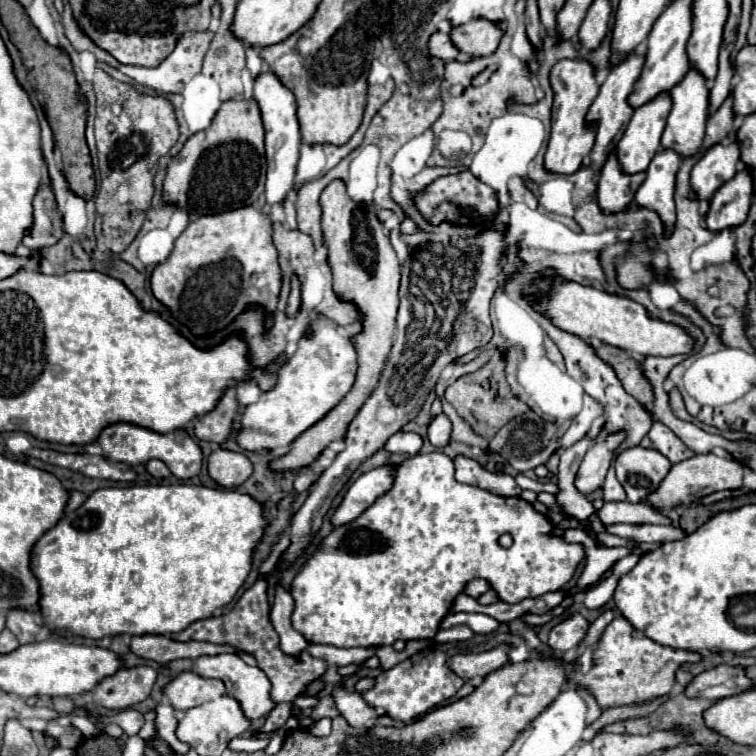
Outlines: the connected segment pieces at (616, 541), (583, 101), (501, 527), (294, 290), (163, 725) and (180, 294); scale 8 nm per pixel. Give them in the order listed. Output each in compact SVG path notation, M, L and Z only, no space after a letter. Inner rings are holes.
M595 515L589 517L589 521L591 521L591 525L593 525L593 529L595 529L595 533L597 533L597 537L603 545L607 545L607 547L633 547L633 545L637 545L637 541L633 541L633 539L623 539L623 537L617 537L617 535L609 535Z
M563 59L551 69L551 85L555 91L555 101L551 139L545 153L545 167L553 173L571 175L587 161L597 133L593 125L585 121L585 113L589 113L589 105L593 103L593 97L597 97L599 93L595 65L591 65L587 59Z
M433 451L427 455L419 453L419 455L399 463L397 473L395 473L395 481L393 481L393 487L389 493L379 497L361 517L357 517L355 521L351 521L347 525L337 527L327 539L323 539L317 553L295 575L295 579L291 583L291 591L289 591L291 597L295 599L295 611L291 615L293 629L299 631L309 643L323 643L323 645L335 645L335 647L381 647L381 645L393 645L397 639L403 639L403 641L433 639L437 629L439 629L441 619L449 613L455 597L465 589L465 585L469 581L473 581L477 577L489 581L489 585L495 589L499 599L505 603L519 603L527 597L541 597L549 591L557 591L557 589L565 587L573 579L585 553L581 553L581 545L567 543L563 535L553 535L553 529L555 529L555 525L551 523L551 519L547 515L539 513L537 509L533 509L533 505L521 497L501 497L501 495L489 493L481 487L459 483L455 479L455 463L445 453L439 453L439 451ZM501 533L511 533L513 545L509 549L503 549L497 543Z
M293 277L291 281L291 295L289 295L289 303L287 303L287 313L293 315L301 305L301 297L299 297L299 281Z
M169 703L157 705L157 733L159 733L159 737L161 737L165 743L169 743L175 753L183 753L183 755L185 755L187 749L189 749L189 745L185 745L183 741L175 739L175 737L177 737L175 731L177 731L175 709L173 709Z
M255 205L191 221L177 237L167 261L155 267L151 289L153 295L171 309L171 315L193 335L225 327L253 301L273 311L281 291L281 267L277 247L273 245L273 221Z

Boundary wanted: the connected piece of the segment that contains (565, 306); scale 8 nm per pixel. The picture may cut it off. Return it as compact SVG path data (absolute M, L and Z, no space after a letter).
M555 279L549 297L543 297L541 301L537 301L535 309L543 311L559 329L565 329L585 341L597 339L605 345L613 345L623 351L631 351L645 357L685 355L685 353L691 353L695 345L695 339L687 333L685 327L651 317L649 311L643 305L635 303L633 299L611 295L595 287L583 287L577 283L565 283Z

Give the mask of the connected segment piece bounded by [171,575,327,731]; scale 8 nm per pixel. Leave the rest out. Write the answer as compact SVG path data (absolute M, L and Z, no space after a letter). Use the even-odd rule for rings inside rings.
M263 575L261 579L255 581L253 587L249 587L241 595L241 599L235 603L235 607L231 611L227 611L219 617L195 621L185 631L171 635L173 639L179 639L179 641L193 639L193 641L207 641L207 643L217 643L217 645L231 645L237 651L247 651L257 657L259 669L263 669L271 681L271 699L275 703L275 707L269 711L267 721L261 731L273 731L273 729L283 727L291 715L293 701L307 689L309 683L313 683L315 679L321 679L327 671L327 661L315 659L307 651L301 653L301 657L289 657L287 653L281 651L277 631L273 629L271 619L269 619L271 607L269 607L269 599L267 599L267 589L269 589L269 575ZM223 629L227 631L225 635L223 635Z

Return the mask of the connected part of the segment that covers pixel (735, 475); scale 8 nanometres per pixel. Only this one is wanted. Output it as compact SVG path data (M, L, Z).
M705 453L705 455L693 455L691 459L685 459L681 463L675 463L669 471L669 475L663 479L657 491L653 491L647 501L659 509L663 507L675 507L681 503L691 503L695 499L701 499L703 495L709 495L713 491L721 489L737 489L743 485L743 475L747 467L743 461L737 459L725 459L717 457L715 453Z

